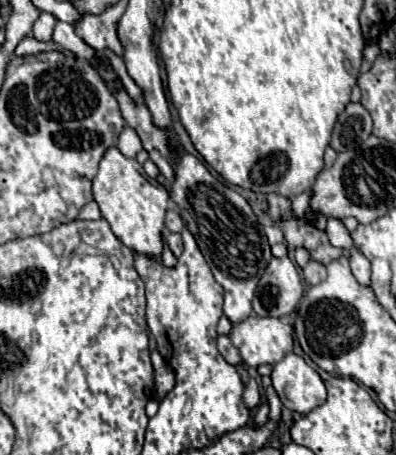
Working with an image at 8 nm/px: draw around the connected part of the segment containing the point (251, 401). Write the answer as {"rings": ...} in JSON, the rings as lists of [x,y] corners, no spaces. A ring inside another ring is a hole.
{"rings":[[[251,378],[249,380],[249,384],[245,386],[243,398],[245,398],[245,404],[247,404],[247,408],[255,408],[255,406],[259,404],[259,385],[254,378]]]}

